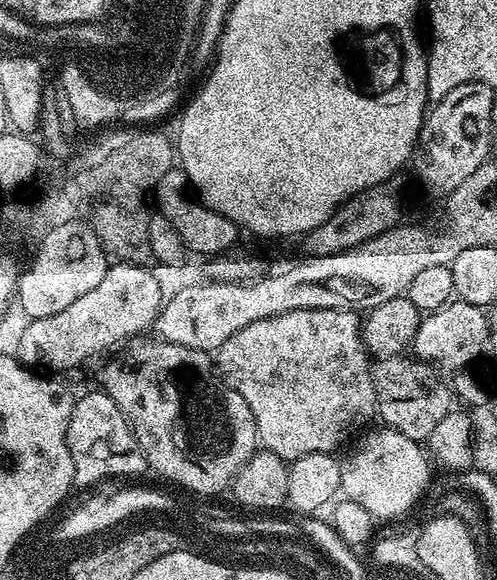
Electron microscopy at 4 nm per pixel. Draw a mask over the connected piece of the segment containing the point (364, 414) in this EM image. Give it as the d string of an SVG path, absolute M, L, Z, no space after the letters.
M351 308L346 310L295 310L286 312L282 316L254 320L254 324L246 324L246 328L242 328L242 332L234 332L234 336L230 336L230 340L226 340L226 344L222 344L219 350L215 351L214 361L220 377L224 379L229 388L238 392L238 396L242 396L242 400L246 400L246 404L250 404L250 412L254 416L256 432L263 449L274 452L282 459L291 460L307 454L332 454L355 430L363 431L368 426L367 422L371 418L377 417L376 393L372 383L370 355L368 349L364 347L362 318L357 311Z

